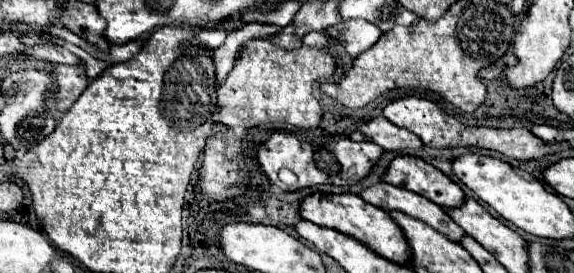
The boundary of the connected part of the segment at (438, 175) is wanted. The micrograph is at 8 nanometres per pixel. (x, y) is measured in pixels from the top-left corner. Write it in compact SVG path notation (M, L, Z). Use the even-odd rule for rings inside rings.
M398 155L390 163L382 179L390 185L398 185L424 195L426 199L442 207L458 207L464 201L464 191L460 189L460 185L420 157Z

